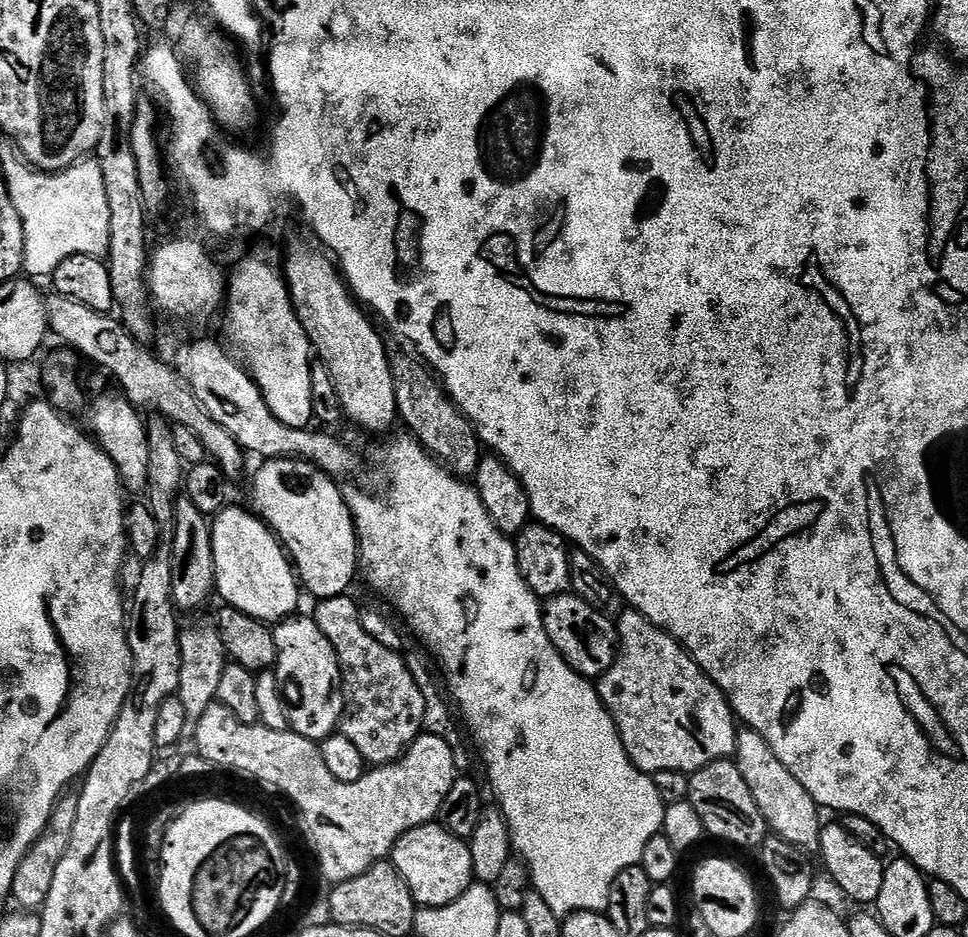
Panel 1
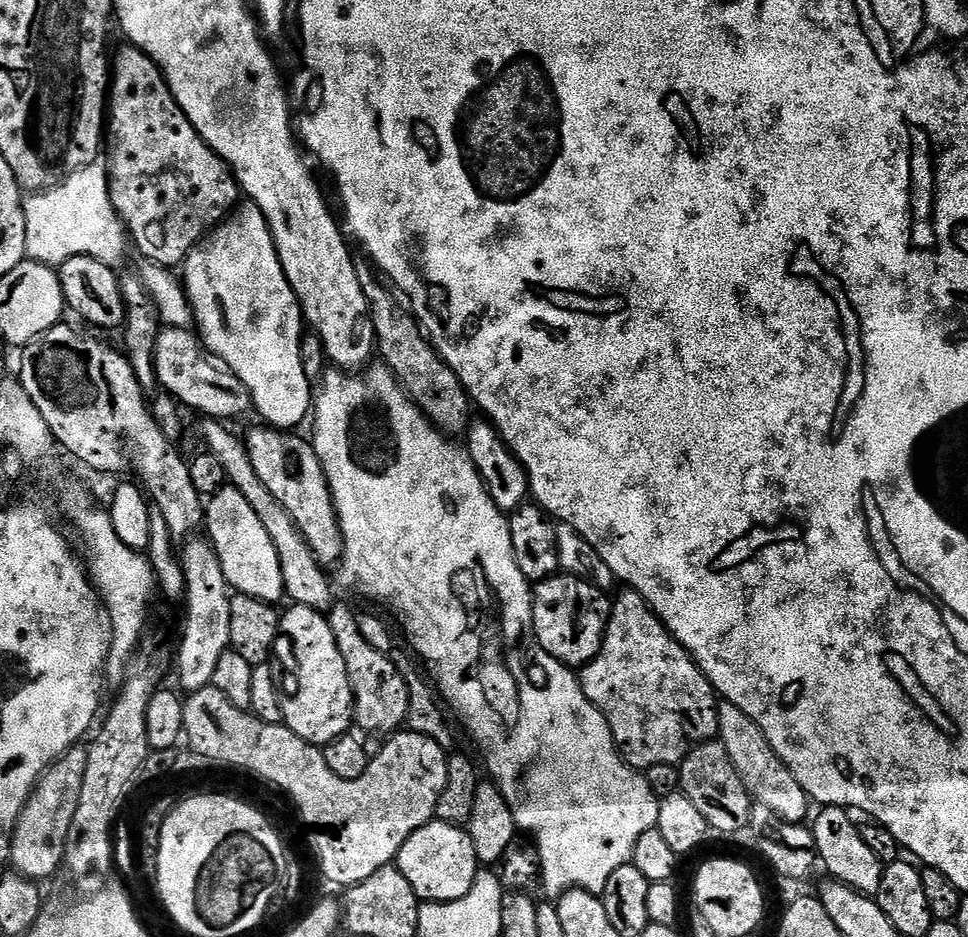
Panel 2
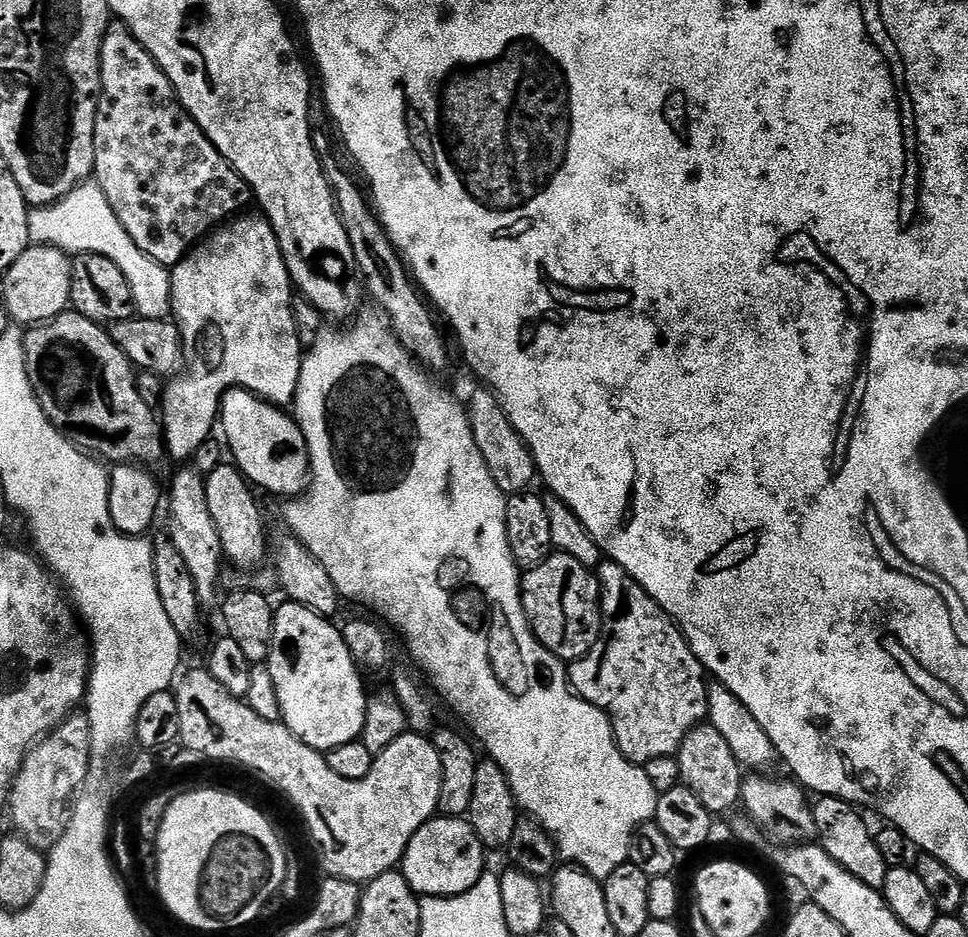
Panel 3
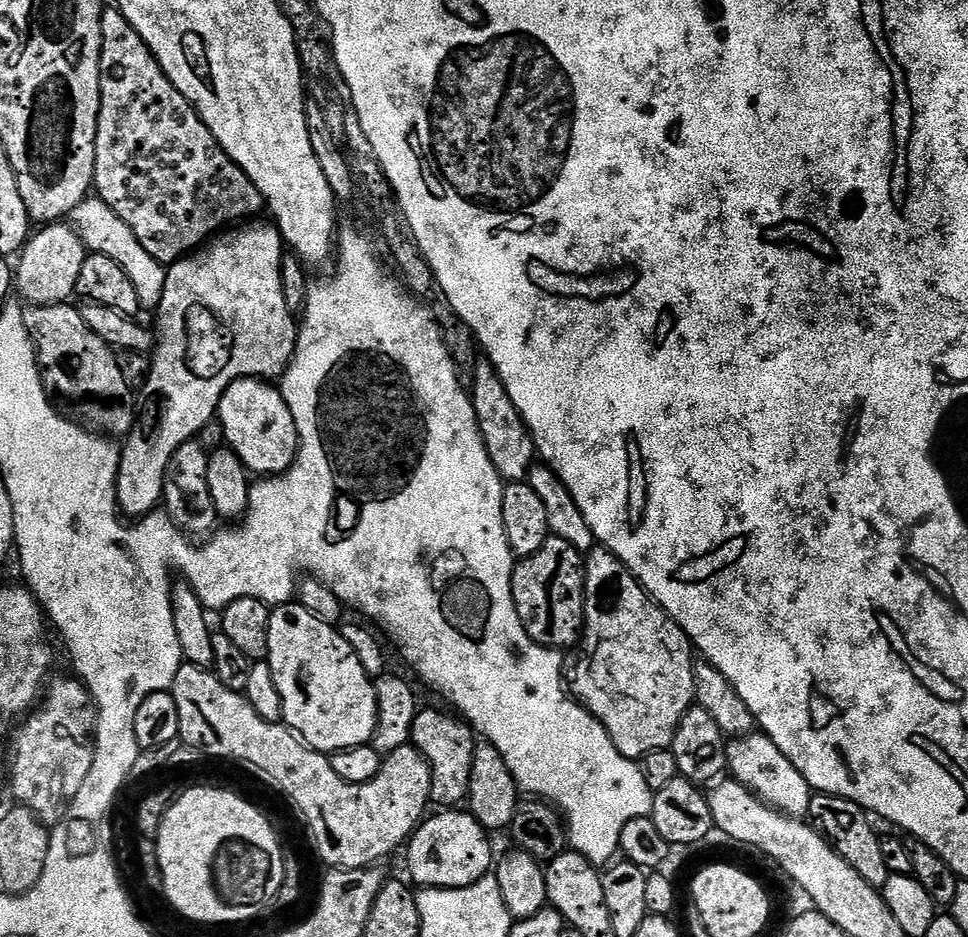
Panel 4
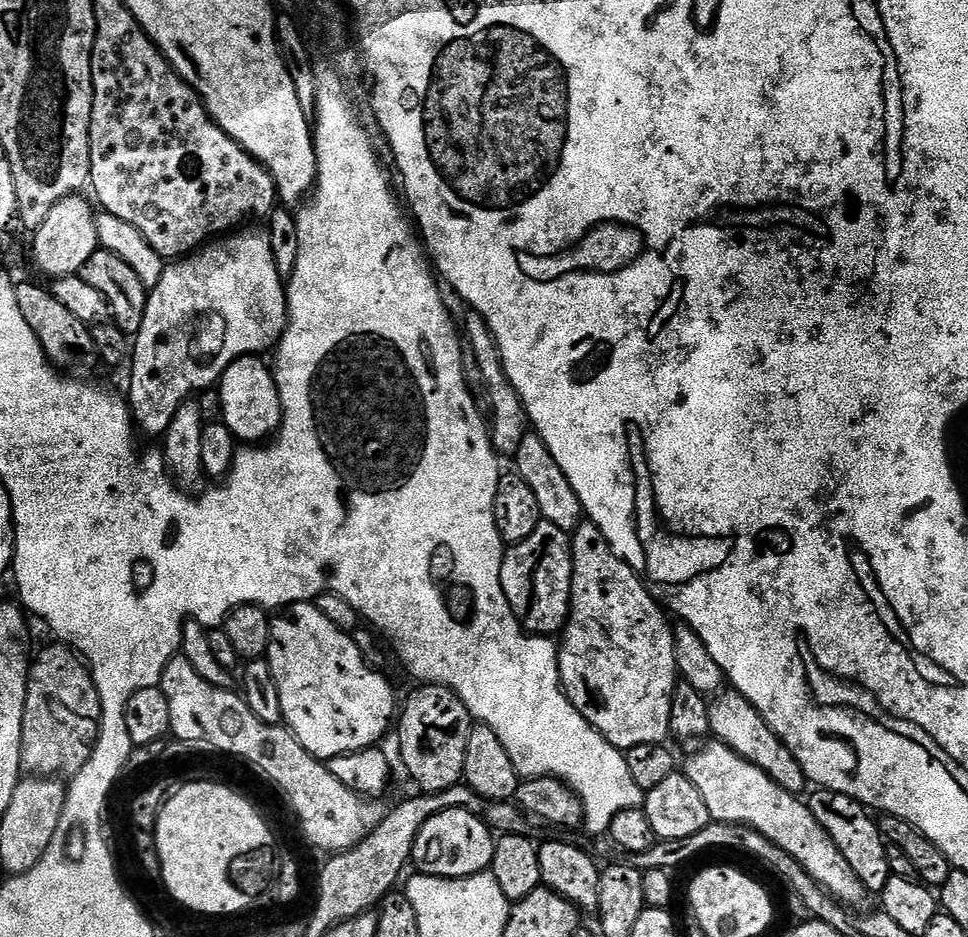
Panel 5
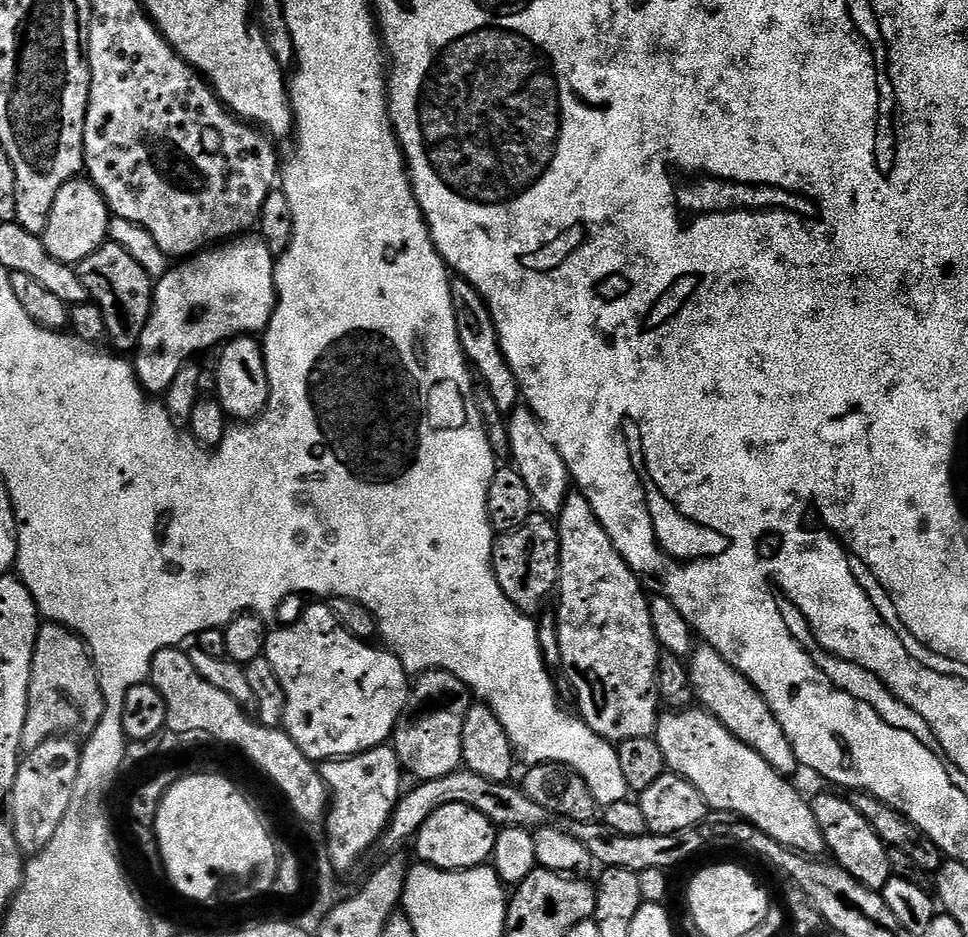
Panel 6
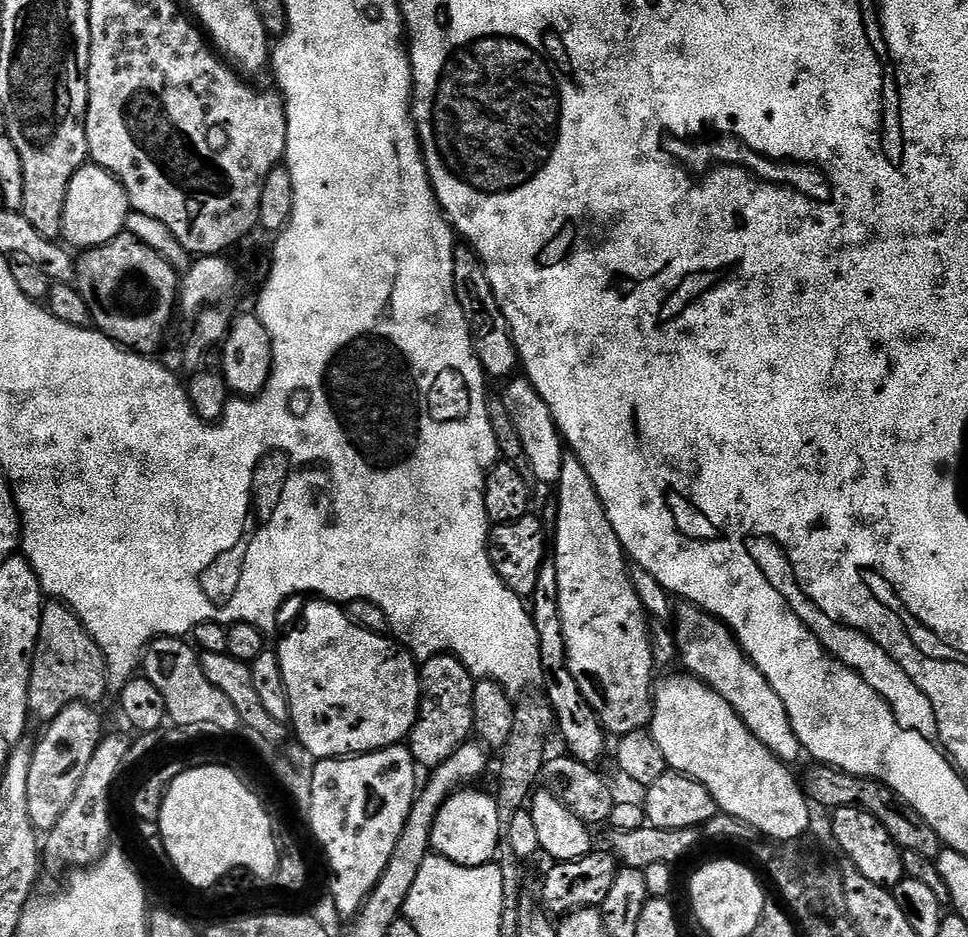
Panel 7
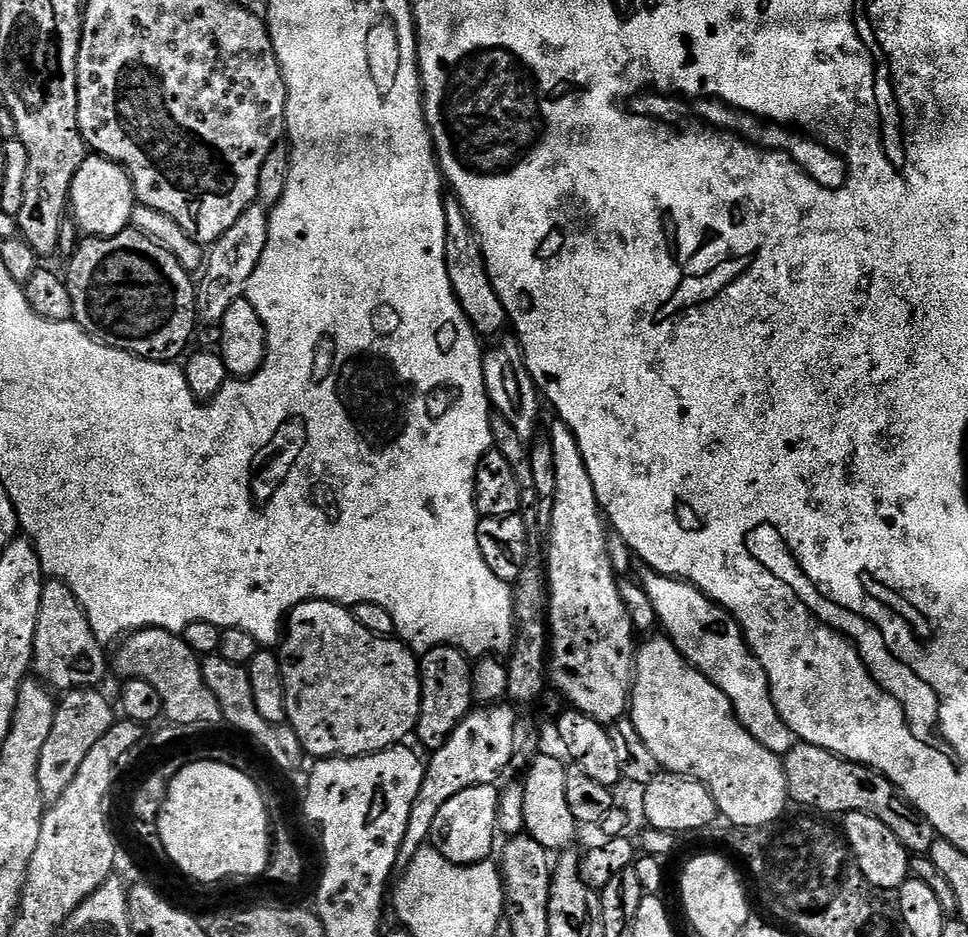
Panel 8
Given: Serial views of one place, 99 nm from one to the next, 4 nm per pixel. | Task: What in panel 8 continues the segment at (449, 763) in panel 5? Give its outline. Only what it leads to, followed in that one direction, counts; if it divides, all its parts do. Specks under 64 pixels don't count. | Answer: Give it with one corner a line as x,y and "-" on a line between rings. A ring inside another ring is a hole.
439,644
419,657
420,661
420,717
416,723
415,739
420,739
428,747
435,750
445,744
454,734
454,730
467,717
474,707
472,699
472,666
473,661
465,656
459,648
452,648
449,644

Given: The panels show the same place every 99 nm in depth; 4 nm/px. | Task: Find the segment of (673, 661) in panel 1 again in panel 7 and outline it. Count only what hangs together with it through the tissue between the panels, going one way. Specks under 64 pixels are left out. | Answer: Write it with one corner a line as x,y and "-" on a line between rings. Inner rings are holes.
571,454
565,455
564,463
560,470
560,483
555,485
554,492
556,492
556,557
554,557
554,563
557,570
558,610
561,614
562,634
565,640
565,654
567,656
569,672
576,679
576,684
580,687
580,692
583,694
585,702
595,712
596,719
600,721
605,733
612,735
613,732
613,737
619,738
631,732
639,732
649,723
652,714
652,694
654,691
652,668
654,668
654,661
652,657
650,622
646,617
642,602
638,598
634,586
631,584
629,576
630,566
626,561
624,547
621,546
620,539
614,534
614,530
608,521
608,515
604,513
603,504
596,497
596,491
593,490
588,476
584,472
584,468
576,461
575,456

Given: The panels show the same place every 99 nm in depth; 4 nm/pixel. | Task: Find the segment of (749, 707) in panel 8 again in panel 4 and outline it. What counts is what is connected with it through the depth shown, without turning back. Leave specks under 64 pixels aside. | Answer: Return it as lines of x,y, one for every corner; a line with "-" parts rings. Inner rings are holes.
756,730
747,736
729,739
727,745
727,771
733,779
744,784
750,791
755,792
765,804
778,809
786,816
804,818
809,815
814,795
813,788
808,785
806,778
802,778
802,774
796,769
794,762
790,762
790,758
786,758
786,754
782,754
782,750
778,750
778,746
774,746
774,742
769,736

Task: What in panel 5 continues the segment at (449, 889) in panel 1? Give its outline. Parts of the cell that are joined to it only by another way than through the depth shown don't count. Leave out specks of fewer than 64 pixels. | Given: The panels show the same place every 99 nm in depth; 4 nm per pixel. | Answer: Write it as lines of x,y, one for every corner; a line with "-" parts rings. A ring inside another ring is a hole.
455,808
446,810
442,814
434,814
434,818
430,818
430,822
426,822
426,826
422,826
422,830
414,842
411,863
417,864
420,867
417,869
425,876
445,876
448,880
461,880
463,876
473,876
491,869
495,849
496,840
492,829
474,813
468,812
464,808

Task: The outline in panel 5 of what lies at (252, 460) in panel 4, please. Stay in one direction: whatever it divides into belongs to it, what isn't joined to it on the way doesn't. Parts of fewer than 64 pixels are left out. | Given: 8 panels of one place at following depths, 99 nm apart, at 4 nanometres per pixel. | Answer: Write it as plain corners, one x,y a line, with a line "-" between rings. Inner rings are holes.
259,355
243,356
238,358
220,375
218,389
221,394
222,423
232,431
233,436
240,442
267,441
279,429
280,420
284,417
284,411
280,405
280,395
276,389
276,378
273,369
269,365
267,368
260,360
263,359

